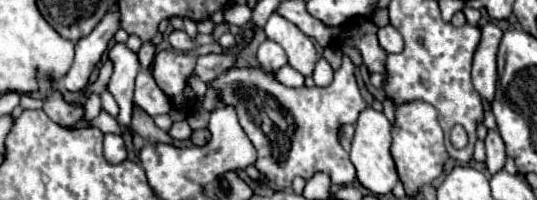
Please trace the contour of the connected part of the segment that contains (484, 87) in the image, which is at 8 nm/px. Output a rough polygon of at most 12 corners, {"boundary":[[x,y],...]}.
{"boundary":[[481,27],[473,87],[491,105],[497,87],[495,55],[503,33]]}

